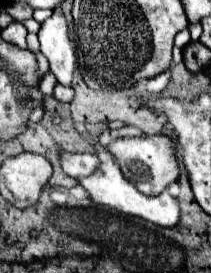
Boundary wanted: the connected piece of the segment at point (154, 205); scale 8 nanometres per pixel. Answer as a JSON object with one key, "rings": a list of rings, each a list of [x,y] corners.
{"rings":[[[102,158],[100,168],[98,168],[94,174],[90,174],[90,176],[78,180],[78,182],[88,190],[90,198],[92,198],[96,204],[114,208],[114,210],[124,212],[124,214],[130,214],[130,216],[138,216],[138,218],[150,220],[152,224],[166,226],[166,228],[176,226],[178,220],[180,220],[180,202],[168,192],[168,188],[166,188],[162,194],[158,194],[158,196],[146,196],[146,194],[142,194],[132,182],[128,182],[128,180],[122,176],[118,164],[116,164],[112,158]]]}

